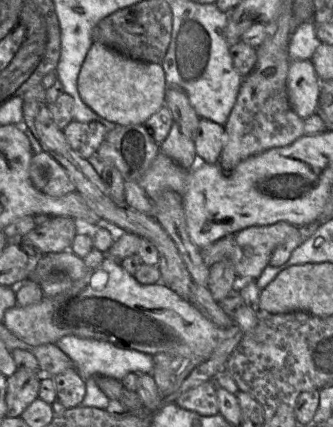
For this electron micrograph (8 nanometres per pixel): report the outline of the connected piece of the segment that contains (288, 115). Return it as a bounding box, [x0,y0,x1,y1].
[218,52,305,173]

